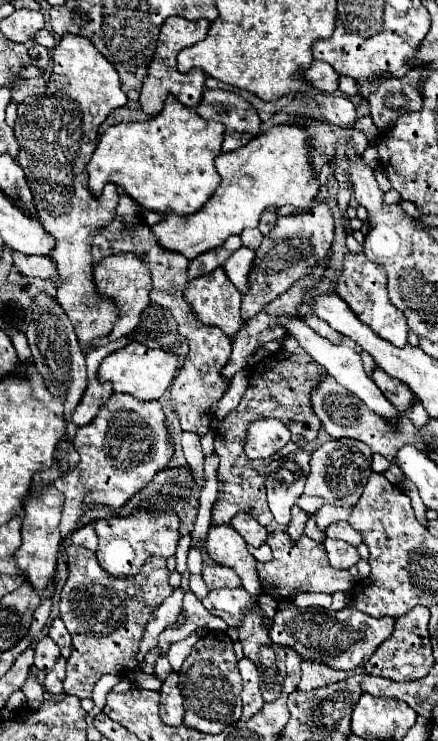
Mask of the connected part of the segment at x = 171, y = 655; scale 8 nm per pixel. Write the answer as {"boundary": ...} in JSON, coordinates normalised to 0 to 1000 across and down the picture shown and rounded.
{"boundary":[[[452,848],[447,853],[438,853],[429,861],[420,861],[416,866],[393,866],[388,869],[388,877],[384,877],[384,883],[379,883],[379,888],[388,891],[388,896],[393,896],[393,904],[397,907],[406,907],[411,904],[411,899],[416,899],[416,893],[425,891],[425,883],[438,877],[438,872],[457,864],[457,858],[461,856],[470,856],[470,853],[479,853],[475,848]]]}

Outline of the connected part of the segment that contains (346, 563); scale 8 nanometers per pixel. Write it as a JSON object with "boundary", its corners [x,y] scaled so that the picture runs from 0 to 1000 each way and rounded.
{"boundary":[[[744,726],[740,737],[744,737],[744,748],[749,748],[749,756],[753,756],[753,764],[767,767],[767,769],[795,769],[799,764],[813,764],[822,758],[817,742],[795,737],[790,731]]]}

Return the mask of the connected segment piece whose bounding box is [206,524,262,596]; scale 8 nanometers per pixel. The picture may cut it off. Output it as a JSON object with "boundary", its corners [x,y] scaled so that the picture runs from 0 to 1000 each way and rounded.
{"boundary":[[[530,707],[484,710],[470,726],[470,742],[484,756],[507,764],[525,764],[548,780],[553,791],[575,802],[594,802],[594,783],[584,780],[584,753],[566,745],[566,737],[548,718],[530,715]]]}

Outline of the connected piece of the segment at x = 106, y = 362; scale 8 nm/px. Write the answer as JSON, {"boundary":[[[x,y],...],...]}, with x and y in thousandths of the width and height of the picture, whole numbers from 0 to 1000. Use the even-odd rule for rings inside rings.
{"boundary":[[[301,462],[279,472],[256,475],[242,480],[228,491],[228,513],[251,513],[260,518],[260,529],[301,532],[315,540],[352,540],[374,532],[393,510],[402,507],[411,497],[411,480],[402,475],[365,472],[365,470],[338,470],[324,462]]]}

